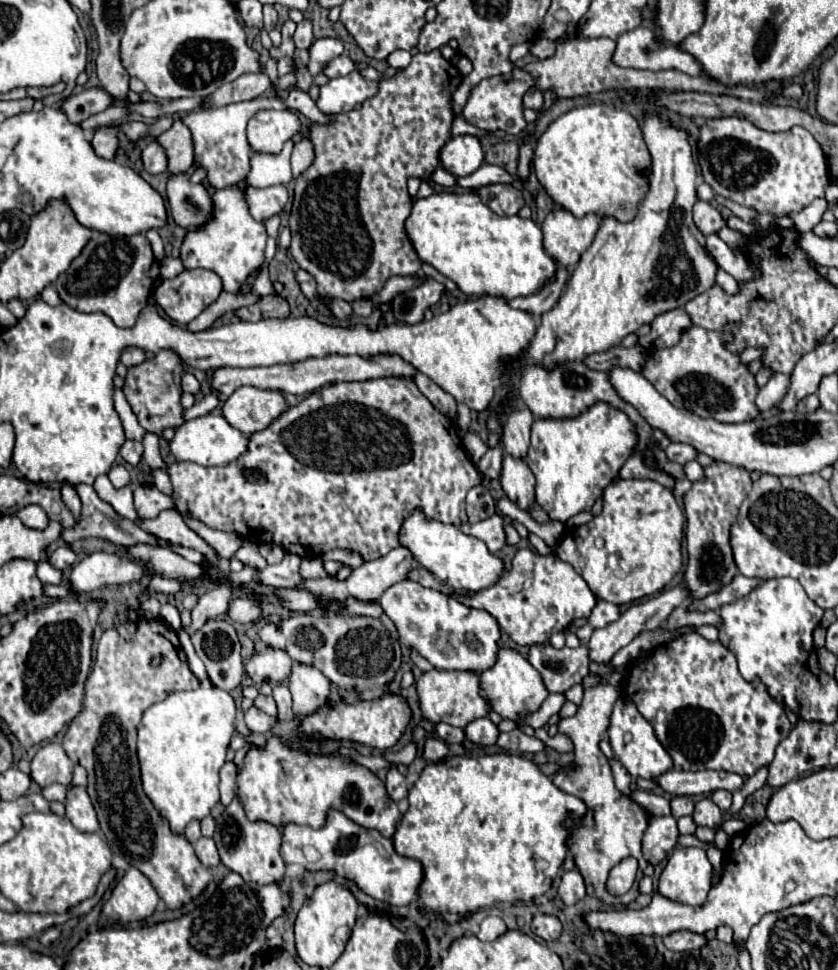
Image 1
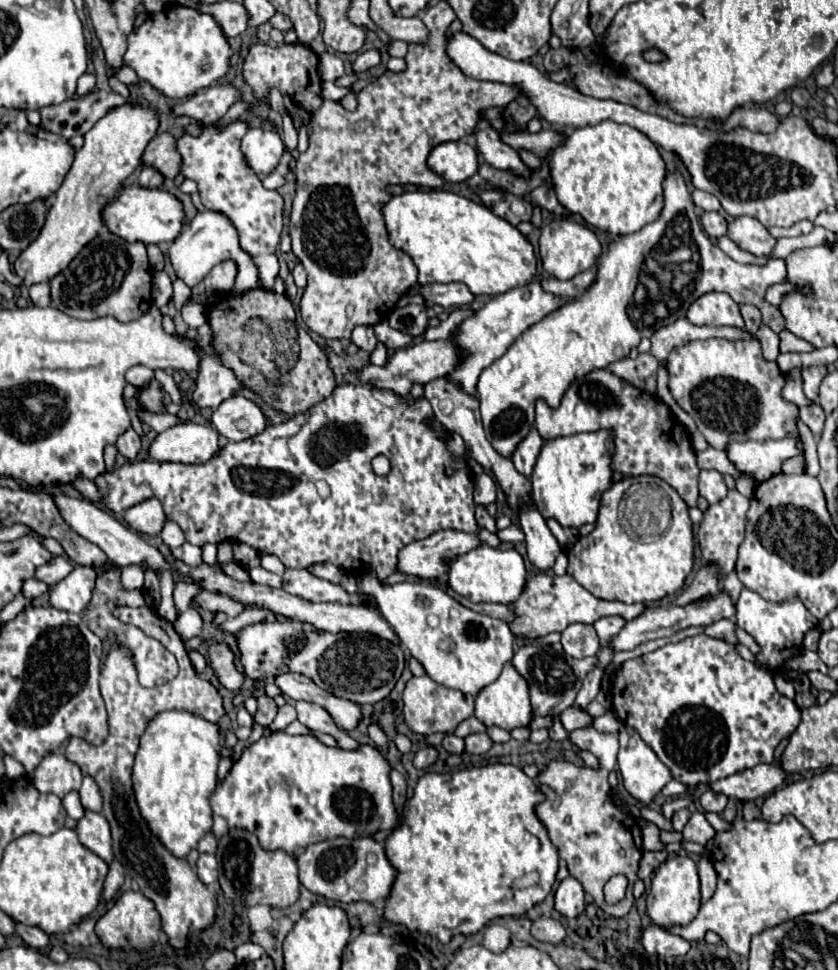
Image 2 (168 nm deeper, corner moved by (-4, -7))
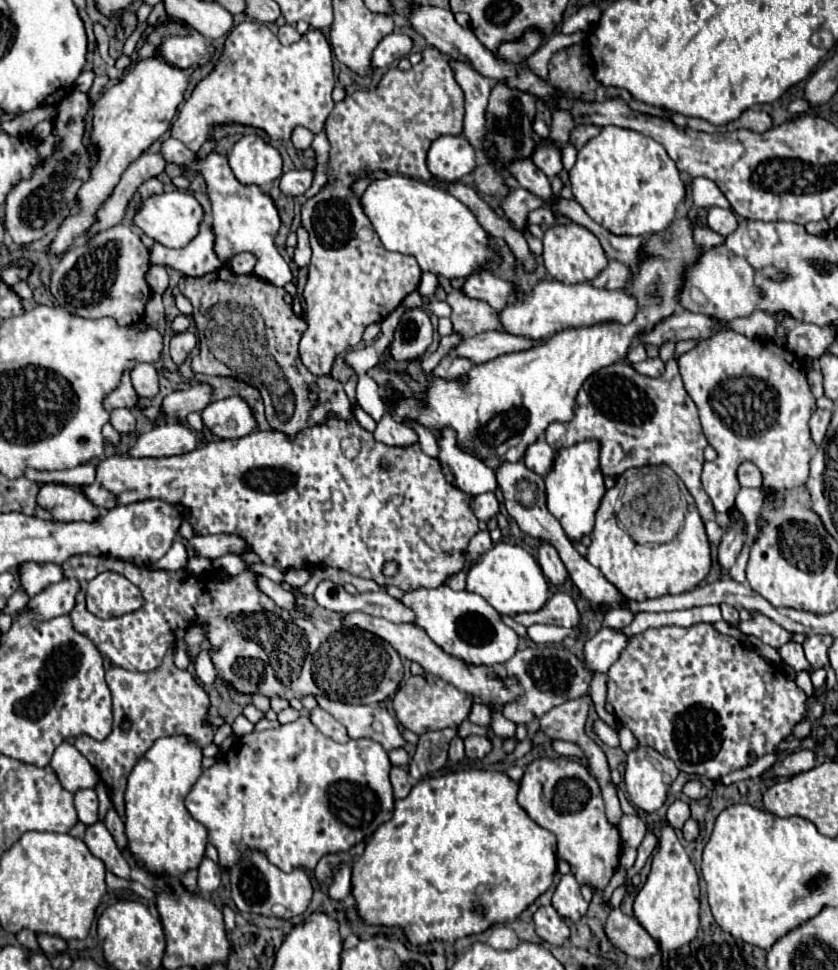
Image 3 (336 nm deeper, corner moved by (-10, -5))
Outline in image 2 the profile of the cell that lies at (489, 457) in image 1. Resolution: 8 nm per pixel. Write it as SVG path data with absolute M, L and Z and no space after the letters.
M487 472L475 476L475 492L473 492L475 506L489 506L491 502L495 502L495 494L497 494L497 484Z

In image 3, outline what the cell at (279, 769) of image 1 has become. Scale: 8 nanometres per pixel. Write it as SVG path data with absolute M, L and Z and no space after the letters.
M303 714L291 724L239 736L229 752L201 774L187 794L185 806L195 820L207 826L209 842L217 848L223 868L231 868L245 848L257 848L285 872L295 866L313 870L325 854L351 850L393 816L395 798L389 770L389 754L379 742L371 738L349 740L347 744L333 742Z

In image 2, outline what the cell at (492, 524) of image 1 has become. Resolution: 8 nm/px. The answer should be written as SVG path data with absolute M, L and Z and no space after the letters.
M441 530L429 538L411 542L399 552L399 572L421 578L443 578L449 570L449 562L481 542L477 534Z

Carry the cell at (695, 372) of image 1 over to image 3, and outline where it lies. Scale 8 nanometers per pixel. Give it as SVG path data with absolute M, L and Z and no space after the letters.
M719 332L713 338L701 340L697 348L685 352L679 358L679 370L687 394L693 398L695 406L699 408L703 434L719 454L717 460L705 462L701 476L703 488L709 494L717 512L733 510L735 496L739 492L735 470L743 460L751 460L761 470L767 492L785 490L807 482L809 460L817 452L817 446L811 440L807 424L817 406L803 372L803 364L795 358L793 352L789 352L787 348L777 348L769 340L759 340L759 338L749 340L735 332Z

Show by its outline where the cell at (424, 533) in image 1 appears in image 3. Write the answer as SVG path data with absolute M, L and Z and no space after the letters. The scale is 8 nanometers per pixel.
M497 542L489 552L481 554L467 570L465 590L483 596L499 614L519 614L539 610L549 596L545 576L535 558L521 546Z

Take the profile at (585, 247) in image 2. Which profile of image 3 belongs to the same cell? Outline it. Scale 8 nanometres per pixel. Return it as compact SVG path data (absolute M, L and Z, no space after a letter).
M567 222L567 224L555 224L545 230L543 236L543 260L547 272L565 284L577 284L577 282L591 282L601 270L607 266L607 256L593 232L587 228Z

